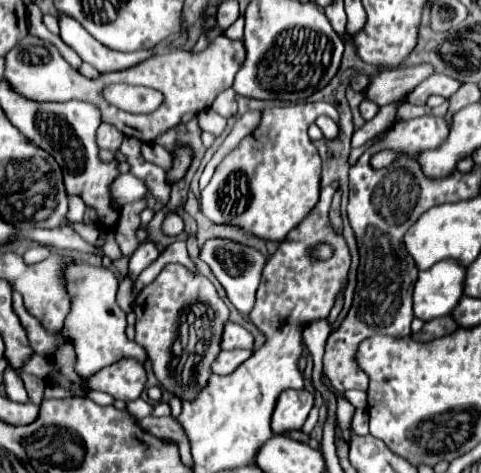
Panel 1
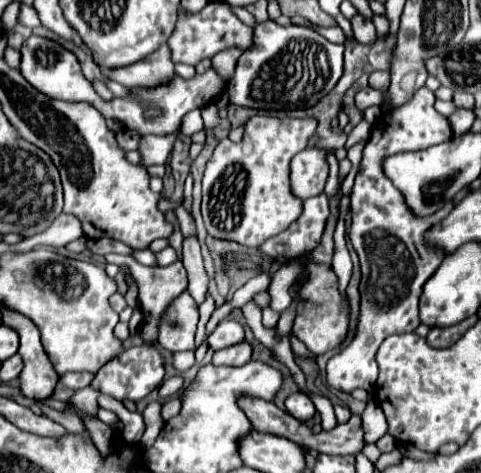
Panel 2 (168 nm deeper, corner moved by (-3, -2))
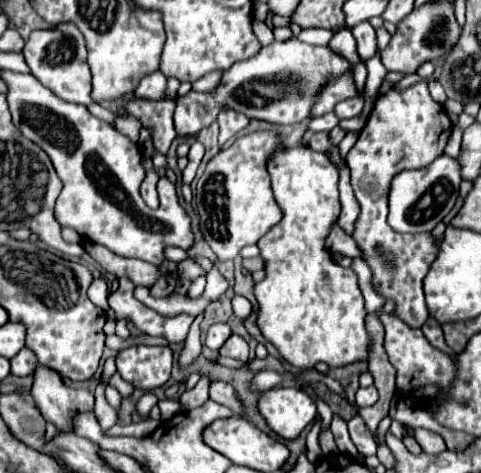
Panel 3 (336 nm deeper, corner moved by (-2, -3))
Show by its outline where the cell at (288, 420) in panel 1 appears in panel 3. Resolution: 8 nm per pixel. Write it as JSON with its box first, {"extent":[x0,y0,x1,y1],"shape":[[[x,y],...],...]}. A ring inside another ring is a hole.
{"extent":[260,388,316,438],"shape":[[[280,388],[262,394],[260,412],[282,438],[296,438],[314,420],[316,404],[302,388]]]}

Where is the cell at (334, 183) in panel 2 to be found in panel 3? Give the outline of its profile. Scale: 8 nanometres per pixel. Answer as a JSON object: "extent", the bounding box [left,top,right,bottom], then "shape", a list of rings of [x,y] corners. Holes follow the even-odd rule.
{"extent":[326,222,360,258],"shape":[[[338,222],[332,224],[332,230],[330,230],[328,238],[326,238],[326,250],[338,252],[338,254],[344,254],[344,256],[350,256],[350,258],[352,258],[352,256],[360,256],[360,250],[356,248],[352,236],[346,234],[346,232],[338,226]]]}

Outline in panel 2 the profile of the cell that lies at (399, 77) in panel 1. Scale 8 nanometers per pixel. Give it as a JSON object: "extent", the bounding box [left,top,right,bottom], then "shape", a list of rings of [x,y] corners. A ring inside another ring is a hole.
{"extent":[355,87,383,111],"shape":[[[365,87],[355,95],[355,107],[359,111],[365,111],[371,105],[381,105],[383,103],[383,91],[377,91],[373,87]]]}

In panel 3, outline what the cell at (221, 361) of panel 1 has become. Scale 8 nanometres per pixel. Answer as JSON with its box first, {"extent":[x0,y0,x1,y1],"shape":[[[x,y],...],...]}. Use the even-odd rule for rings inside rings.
{"extent":[220,334,248,362],"shape":[[[232,334],[226,344],[220,348],[220,356],[230,356],[230,358],[236,358],[240,362],[246,362],[248,360],[248,344],[244,338],[240,338],[238,334]]]}

